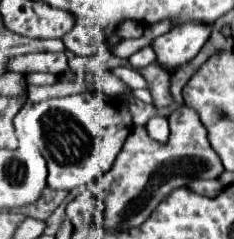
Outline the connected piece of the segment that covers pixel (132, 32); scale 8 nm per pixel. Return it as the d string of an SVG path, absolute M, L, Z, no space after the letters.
M124 21L120 27L118 27L118 35L122 39L128 39L128 37L140 37L144 33L144 25L140 23L134 23L134 21Z

